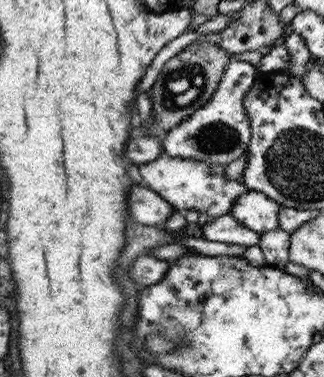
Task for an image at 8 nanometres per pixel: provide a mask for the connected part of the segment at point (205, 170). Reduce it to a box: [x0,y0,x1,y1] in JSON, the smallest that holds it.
[138,155,250,228]

